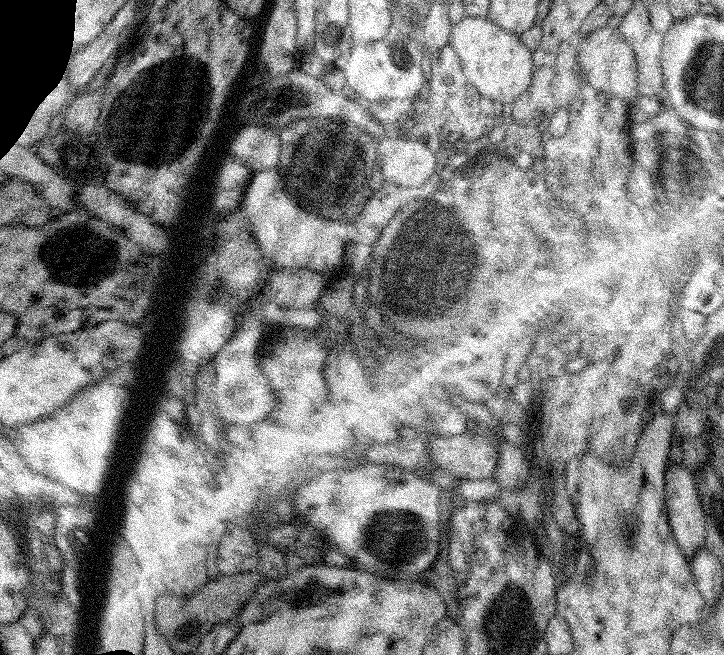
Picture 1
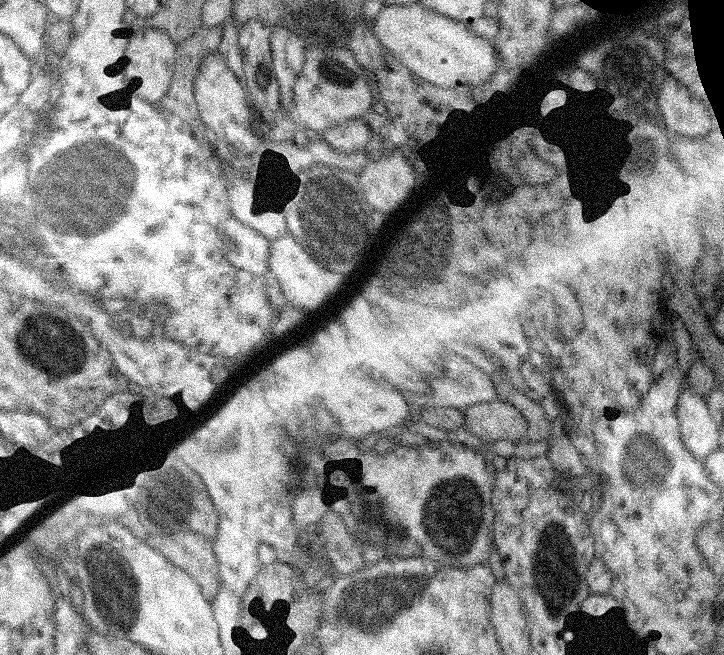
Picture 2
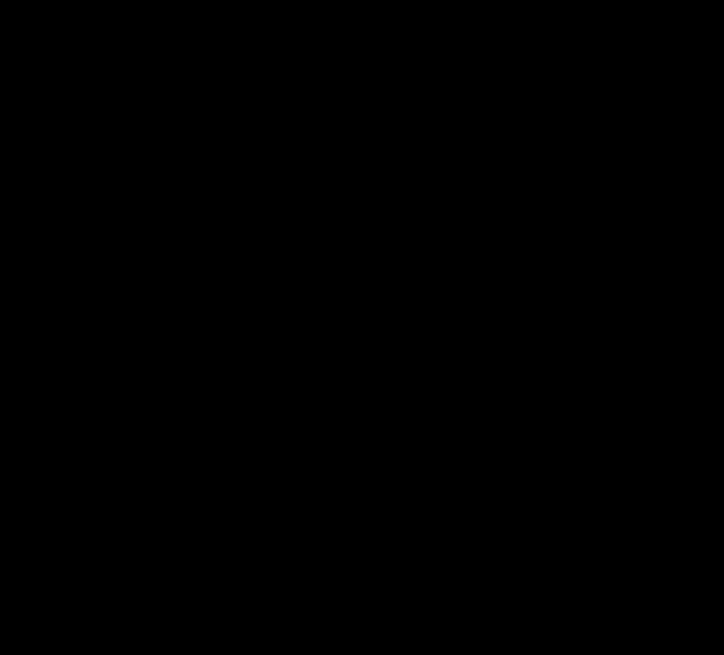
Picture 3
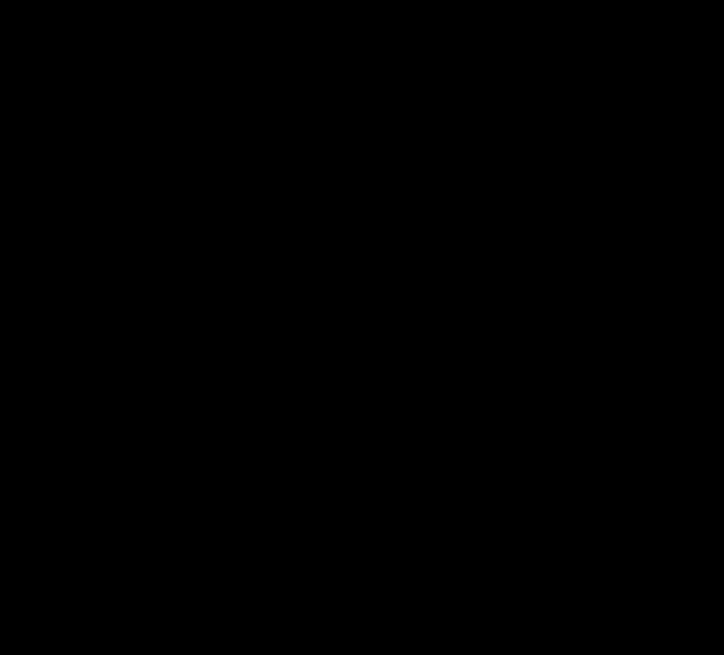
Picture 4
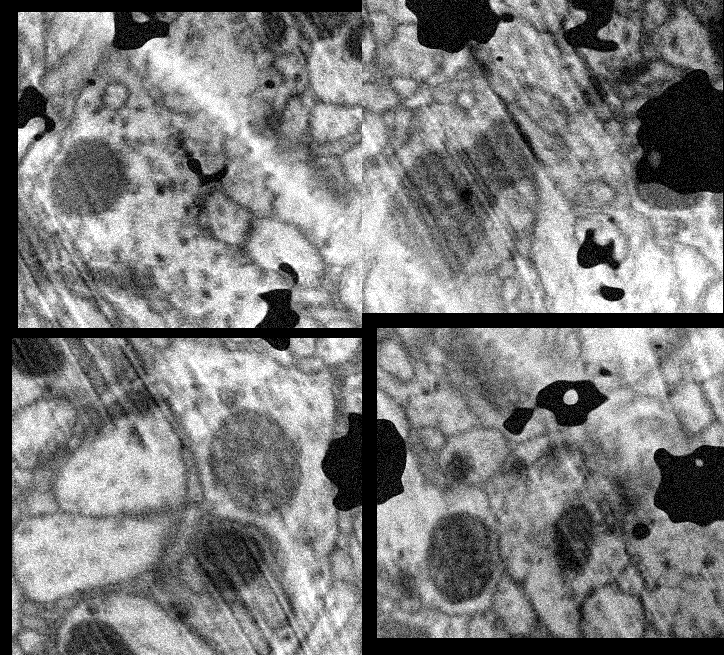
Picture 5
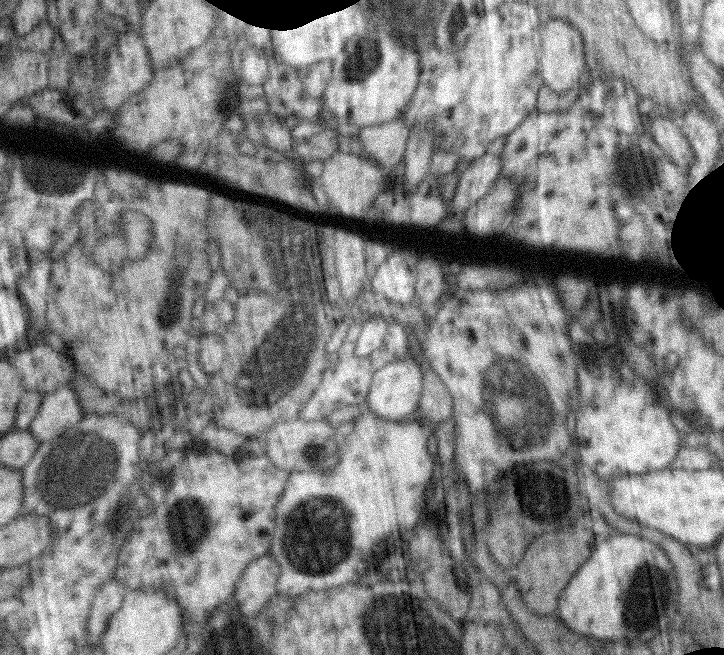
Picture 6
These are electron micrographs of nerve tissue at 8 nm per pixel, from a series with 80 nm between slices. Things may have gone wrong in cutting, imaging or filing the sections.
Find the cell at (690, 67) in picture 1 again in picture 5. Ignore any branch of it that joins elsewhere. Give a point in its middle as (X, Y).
(684, 43)

